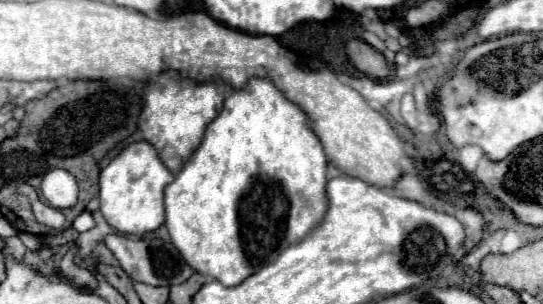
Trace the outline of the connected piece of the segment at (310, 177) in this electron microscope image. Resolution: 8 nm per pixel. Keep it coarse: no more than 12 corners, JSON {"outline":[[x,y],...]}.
{"outline":[[226,94],[164,188],[170,240],[238,286],[328,208],[308,114]]}

